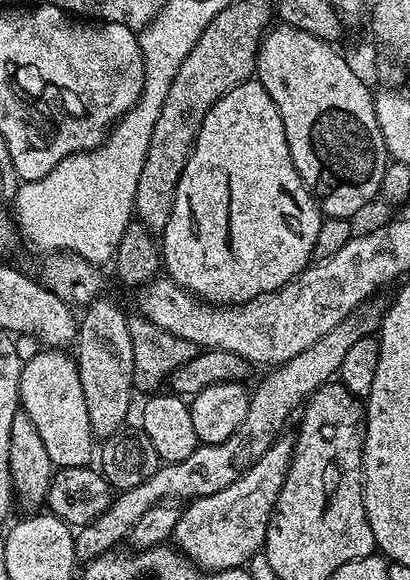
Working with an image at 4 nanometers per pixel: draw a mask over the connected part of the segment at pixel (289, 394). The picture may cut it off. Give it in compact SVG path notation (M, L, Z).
M378 299L363 304L357 312L349 313L343 321L336 323L328 335L316 339L312 347L300 351L300 355L292 355L283 365L273 366L270 373L250 393L248 415L244 415L244 423L224 439L224 443L211 445L199 444L188 459L180 459L180 463L163 464L140 487L121 490L111 500L108 511L97 517L92 523L81 526L75 536L75 555L79 562L85 563L96 559L102 553L109 553L121 541L129 538L132 527L139 521L140 515L152 507L163 503L174 503L177 497L193 499L216 495L216 491L224 491L224 487L232 487L236 479L240 479L263 455L272 447L274 440L283 432L286 420L295 413L311 397L321 385L327 384L337 374L340 363L344 363L344 355L356 344L356 339L364 339L379 332L382 324L384 305Z

